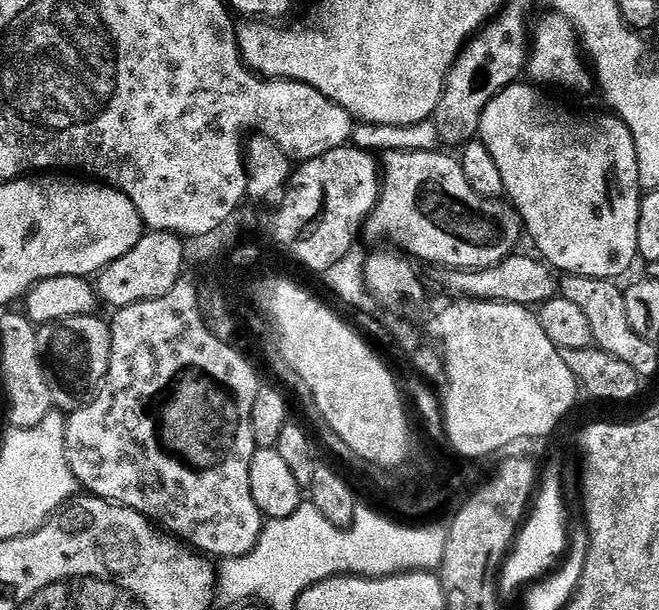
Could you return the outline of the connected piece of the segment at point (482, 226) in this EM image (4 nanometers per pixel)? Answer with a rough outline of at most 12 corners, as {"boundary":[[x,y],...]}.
{"boundary":[[443,151],[383,153],[374,235],[444,270],[517,251],[511,203]]}

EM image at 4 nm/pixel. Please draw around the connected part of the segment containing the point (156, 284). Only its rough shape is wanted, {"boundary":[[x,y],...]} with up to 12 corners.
{"boundary":[[149,231],[95,277],[115,310],[170,294],[183,239]]}

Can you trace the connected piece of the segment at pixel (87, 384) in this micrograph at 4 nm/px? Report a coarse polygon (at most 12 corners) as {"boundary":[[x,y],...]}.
{"boundary":[[99,315],[37,327],[53,405],[71,414],[104,383],[112,330]]}

